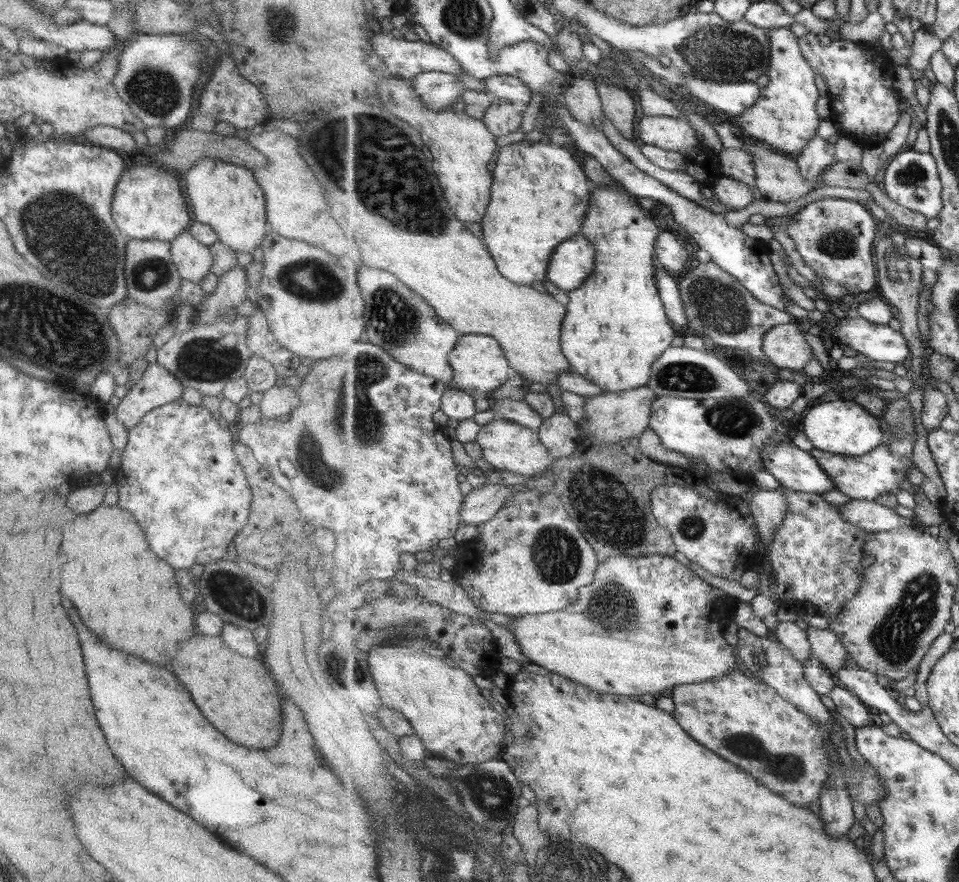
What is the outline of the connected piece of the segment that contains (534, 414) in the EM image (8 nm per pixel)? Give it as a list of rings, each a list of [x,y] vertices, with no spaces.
[[[500,399],[498,403],[492,404],[492,409],[498,414],[498,417],[514,421],[537,431],[542,428],[544,421],[546,421],[545,416],[542,416],[526,400]]]

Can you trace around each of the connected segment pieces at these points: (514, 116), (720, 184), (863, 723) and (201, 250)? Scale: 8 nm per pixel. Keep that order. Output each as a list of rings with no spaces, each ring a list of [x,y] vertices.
[[[495,98],[495,104],[489,109],[484,122],[496,135],[506,136],[518,132],[524,124],[522,107],[515,105],[510,100]]]
[[[731,177],[720,178],[715,182],[714,192],[721,203],[733,208],[733,210],[744,210],[761,195],[759,190],[752,189],[750,183],[743,182]]]
[[[836,686],[831,698],[839,712],[856,728],[871,726],[872,708],[869,707],[855,692]]]
[[[188,230],[170,241],[172,260],[184,282],[200,283],[213,263],[209,246],[196,240]]]

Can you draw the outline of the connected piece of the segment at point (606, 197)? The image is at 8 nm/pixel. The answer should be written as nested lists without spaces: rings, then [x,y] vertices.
[[[622,187],[594,188],[588,219],[583,234],[598,248],[598,268],[581,289],[568,294],[569,315],[563,326],[562,346],[574,370],[602,385],[604,392],[622,392],[650,386],[654,363],[672,347],[681,332],[669,318],[658,287],[657,242],[663,230],[654,222],[650,211],[642,207],[638,197]]]

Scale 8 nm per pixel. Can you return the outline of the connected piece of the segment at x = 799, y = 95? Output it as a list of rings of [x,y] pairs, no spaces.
[[[790,27],[770,30],[773,40],[773,66],[769,74],[770,82],[764,88],[762,99],[757,105],[737,117],[738,126],[753,139],[768,143],[774,151],[798,157],[810,140],[818,134],[822,118],[818,114],[820,90],[816,75],[798,38]]]

